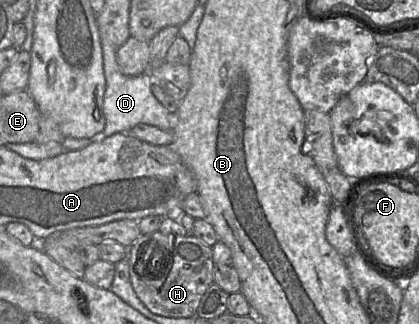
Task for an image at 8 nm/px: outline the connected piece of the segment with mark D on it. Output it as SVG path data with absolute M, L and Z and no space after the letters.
M100 36L102 53L103 53L103 69L106 80L106 88L103 100L103 112L105 116L104 130L95 135L93 138L74 139L64 138L61 145L65 151L80 150L96 140L101 140L115 133L127 133L138 124L148 124L156 126L162 130L173 131L174 115L169 113L163 105L154 97L151 92L151 84L153 82L149 72L145 72L138 76L123 75L116 62L117 48L107 39L107 36Z

